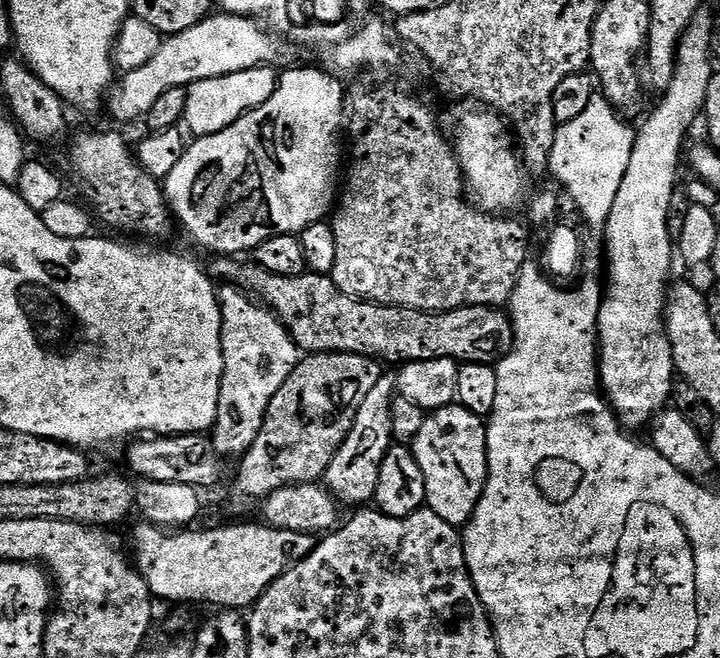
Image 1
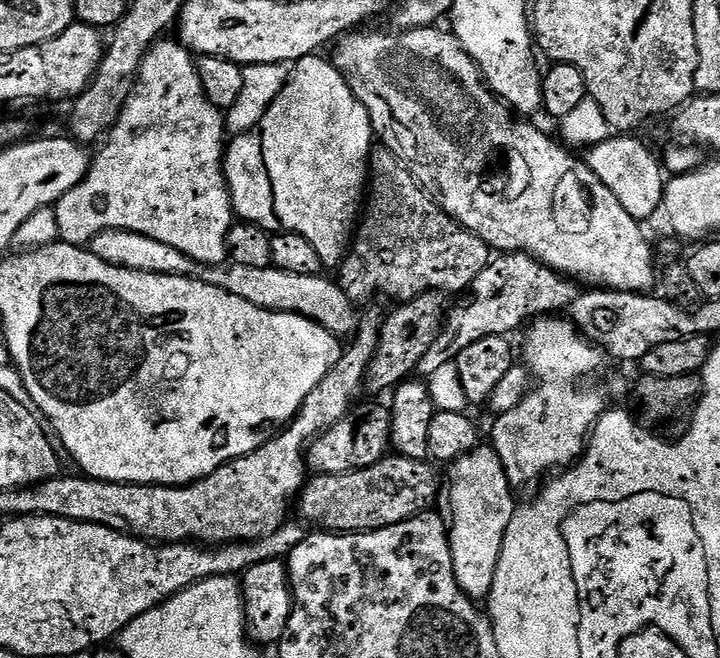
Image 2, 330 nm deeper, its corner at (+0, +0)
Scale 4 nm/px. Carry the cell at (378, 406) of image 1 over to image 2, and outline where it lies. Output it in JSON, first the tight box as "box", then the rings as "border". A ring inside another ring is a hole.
{"box":[417,252,578,378],"border":[[[520,252],[497,255],[476,276],[470,291],[461,295],[459,306],[449,309],[446,323],[420,360],[417,375],[429,378],[439,368],[453,363],[466,348],[488,336],[508,336],[533,318],[547,317],[569,309],[578,295],[577,285],[530,255]]]}

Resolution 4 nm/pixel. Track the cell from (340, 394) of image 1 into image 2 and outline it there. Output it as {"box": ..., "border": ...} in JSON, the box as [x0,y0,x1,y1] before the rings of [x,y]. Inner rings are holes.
{"box":[366,291,446,392],"border":[[[428,291],[413,300],[399,305],[390,316],[383,321],[381,335],[376,347],[376,354],[368,369],[366,386],[374,392],[389,391],[409,379],[418,368],[424,354],[432,346],[446,312],[445,295],[436,291]]]}

